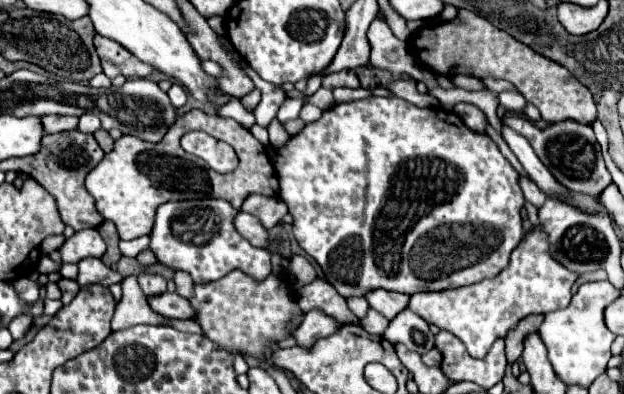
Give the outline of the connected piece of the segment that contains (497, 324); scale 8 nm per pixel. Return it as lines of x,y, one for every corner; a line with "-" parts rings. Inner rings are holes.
537,228
529,232
513,250
509,268
501,270
499,276
453,290
413,294
409,310
425,318
429,324
453,332
467,346
471,356
483,358
491,344
497,338
505,338
525,316
547,314
551,310
569,306
571,286
577,278
579,276
575,272
569,272
563,264
553,260
553,254
549,252
549,236

